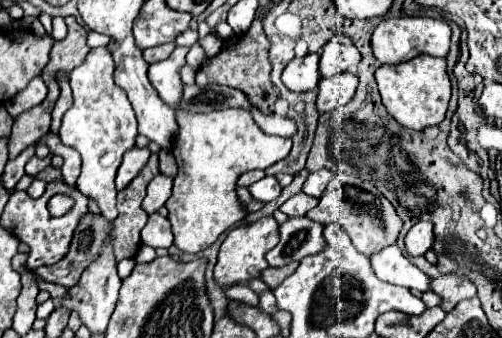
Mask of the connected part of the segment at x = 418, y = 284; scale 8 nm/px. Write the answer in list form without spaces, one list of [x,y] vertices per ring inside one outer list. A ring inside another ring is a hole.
[[[388,246],[376,254],[370,256],[372,268],[376,276],[388,284],[404,286],[408,290],[416,292],[428,292],[430,290],[430,276],[424,274],[418,266],[414,266],[398,246]]]

